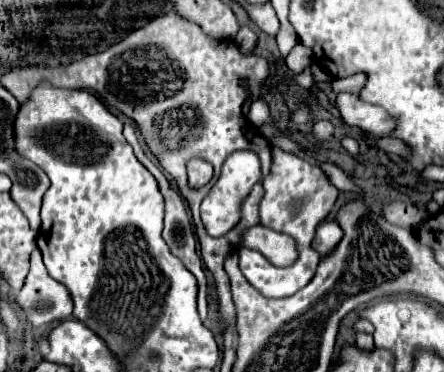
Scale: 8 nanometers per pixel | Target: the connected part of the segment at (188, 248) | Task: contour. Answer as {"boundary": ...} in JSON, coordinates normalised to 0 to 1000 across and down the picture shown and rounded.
{"boundary":[[[279,331],[279,368],[284,368],[284,379],[302,395],[302,417],[311,422],[311,433],[315,433],[315,438],[351,476],[351,487],[356,487],[360,519],[369,524],[369,540],[374,540],[374,583],[369,583],[365,637],[369,637],[369,648],[378,653],[383,675],[387,675],[396,691],[405,691],[405,702],[419,712],[419,723],[441,745],[441,755],[446,755],[446,836],[450,836],[450,852],[464,858],[464,841],[468,841],[468,815],[464,815],[464,745],[459,745],[455,718],[450,718],[455,702],[450,702],[450,691],[441,685],[441,642],[437,642],[437,621],[432,621],[432,594],[428,594],[428,583],[423,583],[423,573],[419,573],[414,535],[405,530],[405,519],[387,513],[383,487],[369,476],[369,465],[360,460],[360,449],[351,449],[351,444],[333,427],[333,417],[324,411],[324,401],[320,401],[320,390],[315,390],[315,374],[311,374],[311,358],[306,358],[306,347],[302,347],[297,331]]]}

